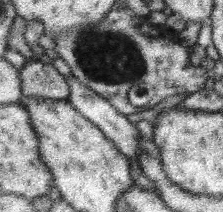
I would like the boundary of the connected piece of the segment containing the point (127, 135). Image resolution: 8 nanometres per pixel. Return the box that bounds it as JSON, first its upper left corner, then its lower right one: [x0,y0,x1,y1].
[65,77,141,159]

